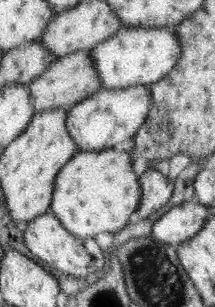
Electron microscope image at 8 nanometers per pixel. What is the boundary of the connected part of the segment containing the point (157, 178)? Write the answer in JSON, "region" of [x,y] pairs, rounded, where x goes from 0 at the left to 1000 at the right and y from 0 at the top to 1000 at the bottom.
{"region":[[[712,547],[674,557],[642,583],[660,632],[633,684],[647,713],[758,691],[763,671],[795,651],[809,590]]]}

